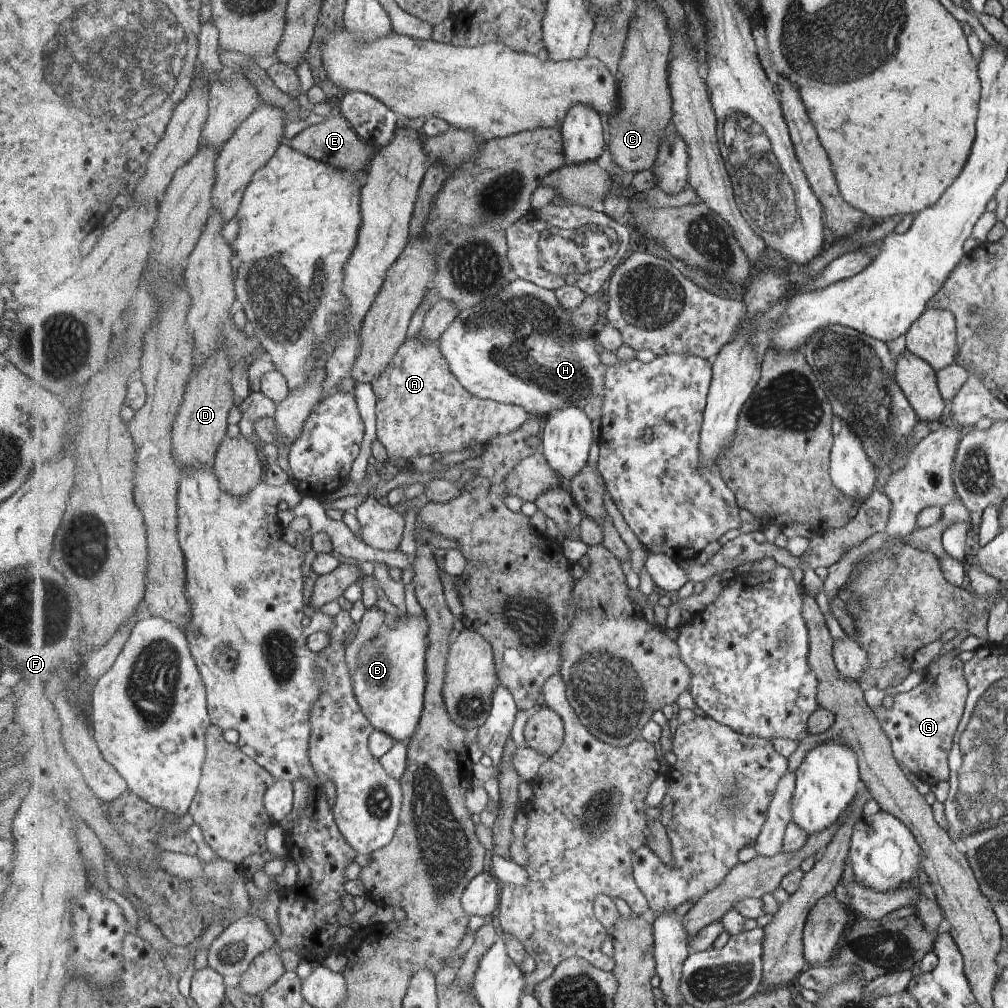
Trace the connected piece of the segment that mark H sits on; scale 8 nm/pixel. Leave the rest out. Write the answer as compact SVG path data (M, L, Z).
M516 278L495 298L487 298L480 305L461 311L439 341L441 354L461 385L473 396L520 405L526 407L531 416L537 414L545 420L555 410L579 406L589 414L589 418L597 420L602 418L604 410L605 370L608 366L601 360L596 336L581 336L573 326L571 312L561 306L555 290Z

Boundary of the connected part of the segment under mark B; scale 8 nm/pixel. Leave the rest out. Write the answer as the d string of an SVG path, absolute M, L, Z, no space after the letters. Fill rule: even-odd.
M424 616L396 618L395 628L382 626L371 644L361 648L354 673L354 692L376 731L389 734L395 744L407 744L417 732L425 709L426 658L430 626Z

